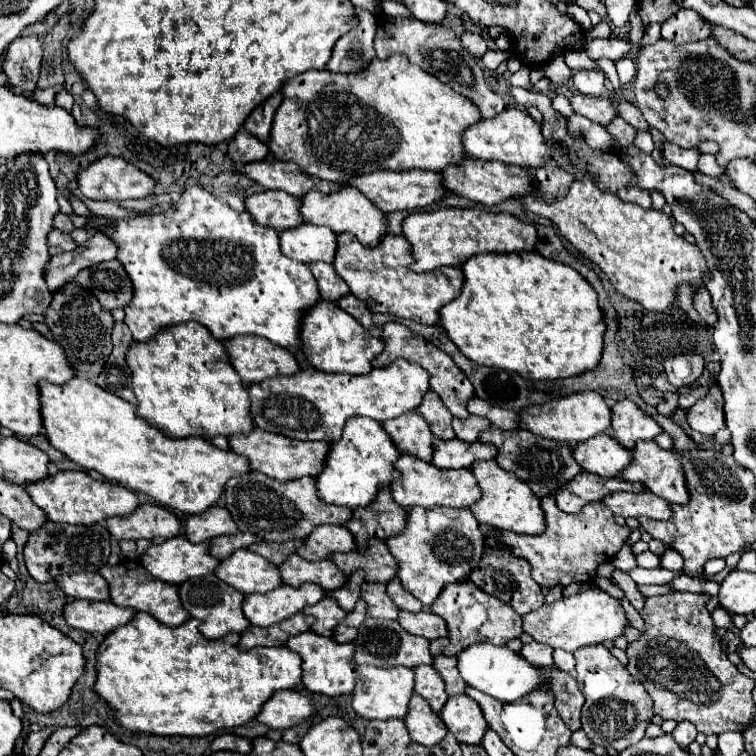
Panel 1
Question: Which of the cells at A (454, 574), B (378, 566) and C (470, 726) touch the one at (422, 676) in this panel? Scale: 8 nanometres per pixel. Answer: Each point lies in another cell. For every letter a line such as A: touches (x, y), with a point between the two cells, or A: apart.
A: apart
B: apart
C: touches (443, 704)

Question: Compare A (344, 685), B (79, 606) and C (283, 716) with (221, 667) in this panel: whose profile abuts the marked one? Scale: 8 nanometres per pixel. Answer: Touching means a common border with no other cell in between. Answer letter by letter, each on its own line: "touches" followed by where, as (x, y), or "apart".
A: touches (300, 660)
B: touches (121, 625)
C: touches (270, 697)

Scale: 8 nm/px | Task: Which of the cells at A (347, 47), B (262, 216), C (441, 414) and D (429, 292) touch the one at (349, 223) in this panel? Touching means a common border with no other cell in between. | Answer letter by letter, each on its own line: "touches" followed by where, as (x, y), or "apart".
A: apart
B: touches (299, 211)
C: apart
D: touches (361, 242)

